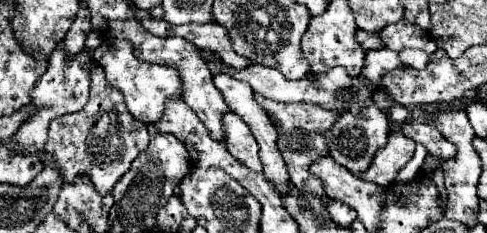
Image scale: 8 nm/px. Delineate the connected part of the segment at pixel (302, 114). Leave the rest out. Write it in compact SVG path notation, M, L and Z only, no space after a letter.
M255 95L255 101L277 121L277 147L285 159L287 171L289 171L289 179L291 183L303 191L303 193L311 193L315 197L319 197L321 201L327 201L327 193L323 189L323 183L319 177L315 177L309 169L313 163L317 163L319 159L329 155L329 147L327 147L327 139L325 133L335 125L337 117L331 111L325 111L323 107L317 105L309 105L309 103L277 103L273 99L265 99L261 95Z

